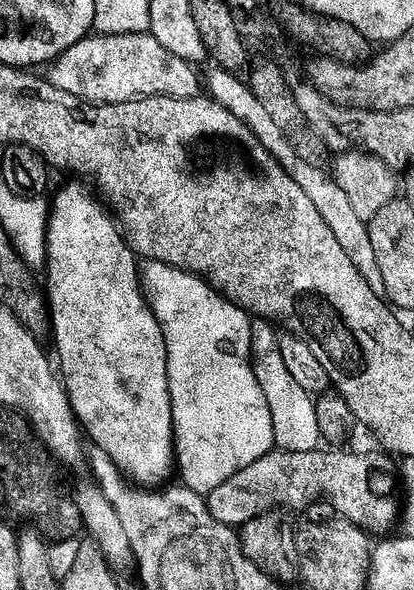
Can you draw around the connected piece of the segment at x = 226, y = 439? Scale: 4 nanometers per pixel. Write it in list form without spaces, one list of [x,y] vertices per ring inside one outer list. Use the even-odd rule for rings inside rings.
[[[167,351],[167,378],[170,380],[169,392],[171,393],[171,407],[173,408],[173,420],[175,421],[175,462],[177,474],[181,477],[182,485],[192,489],[193,492],[204,496],[213,492],[215,488],[224,484],[231,476],[253,464],[255,460],[270,453],[275,446],[275,433],[273,432],[273,416],[269,404],[265,400],[265,392],[261,392],[261,384],[255,375],[255,367],[251,364],[251,354],[175,354]]]

